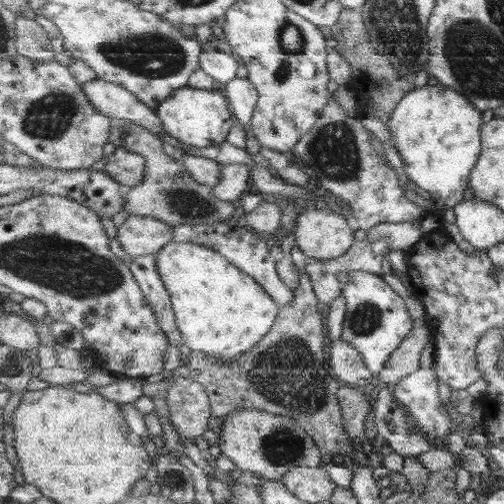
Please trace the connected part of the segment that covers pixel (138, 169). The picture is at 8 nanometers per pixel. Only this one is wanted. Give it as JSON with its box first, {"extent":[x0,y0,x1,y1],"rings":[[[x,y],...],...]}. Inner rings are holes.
{"extent":[103,147,146,187],"rings":[[[117,147],[116,152],[105,156],[103,171],[119,184],[134,187],[143,181],[146,172],[146,159],[128,149]]]}

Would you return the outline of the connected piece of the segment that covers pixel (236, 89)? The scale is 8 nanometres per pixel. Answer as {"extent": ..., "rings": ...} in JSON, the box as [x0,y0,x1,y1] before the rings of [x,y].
{"extent":[223,78,260,130],"rings":[[[234,78],[225,86],[223,92],[229,98],[233,116],[239,118],[247,130],[251,130],[252,119],[260,98],[256,87],[247,78]]]}

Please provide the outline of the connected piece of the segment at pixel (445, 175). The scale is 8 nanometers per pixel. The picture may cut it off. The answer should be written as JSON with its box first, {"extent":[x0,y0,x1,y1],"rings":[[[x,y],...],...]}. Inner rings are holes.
{"extent":[389,84,483,212],"rings":[[[443,84],[416,87],[411,90],[397,106],[389,124],[389,130],[396,143],[395,147],[403,161],[407,176],[423,190],[431,194],[437,202],[437,212],[441,208],[455,208],[465,198],[473,169],[480,160],[482,152],[483,114],[464,94]]]}

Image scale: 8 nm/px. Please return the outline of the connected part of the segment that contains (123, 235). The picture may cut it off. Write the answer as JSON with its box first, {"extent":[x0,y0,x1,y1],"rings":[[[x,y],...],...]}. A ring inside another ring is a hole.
{"extent":[117,215,173,258],"rings":[[[131,215],[117,231],[117,237],[123,249],[133,258],[141,255],[157,255],[166,245],[173,241],[173,225],[162,222],[153,216]]]}

